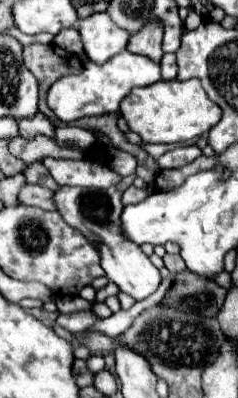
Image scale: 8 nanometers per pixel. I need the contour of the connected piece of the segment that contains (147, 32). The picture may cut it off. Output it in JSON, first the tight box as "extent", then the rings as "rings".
{"extent":[127,20,163,62],"rings":[[[155,20],[155,22],[149,22],[147,26],[143,26],[139,32],[135,32],[131,36],[127,50],[159,62],[161,56],[163,56],[161,40],[163,40],[163,24],[159,20]]]}

